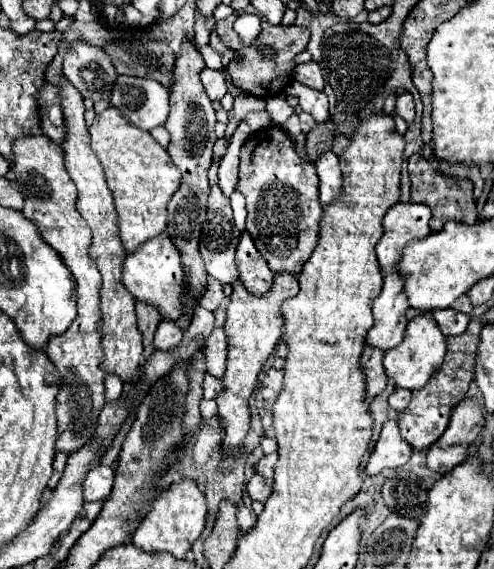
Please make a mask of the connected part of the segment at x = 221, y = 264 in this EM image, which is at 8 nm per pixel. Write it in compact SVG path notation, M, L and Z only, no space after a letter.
M217 185L211 187L211 195L209 195L209 211L207 211L207 221L203 223L203 233L201 233L201 241L199 241L199 251L201 257L205 261L205 269L207 273L221 281L221 283L233 283L239 275L237 275L237 265L235 265L235 247L239 243L239 231L233 225L233 211L229 205L229 199L219 191Z

